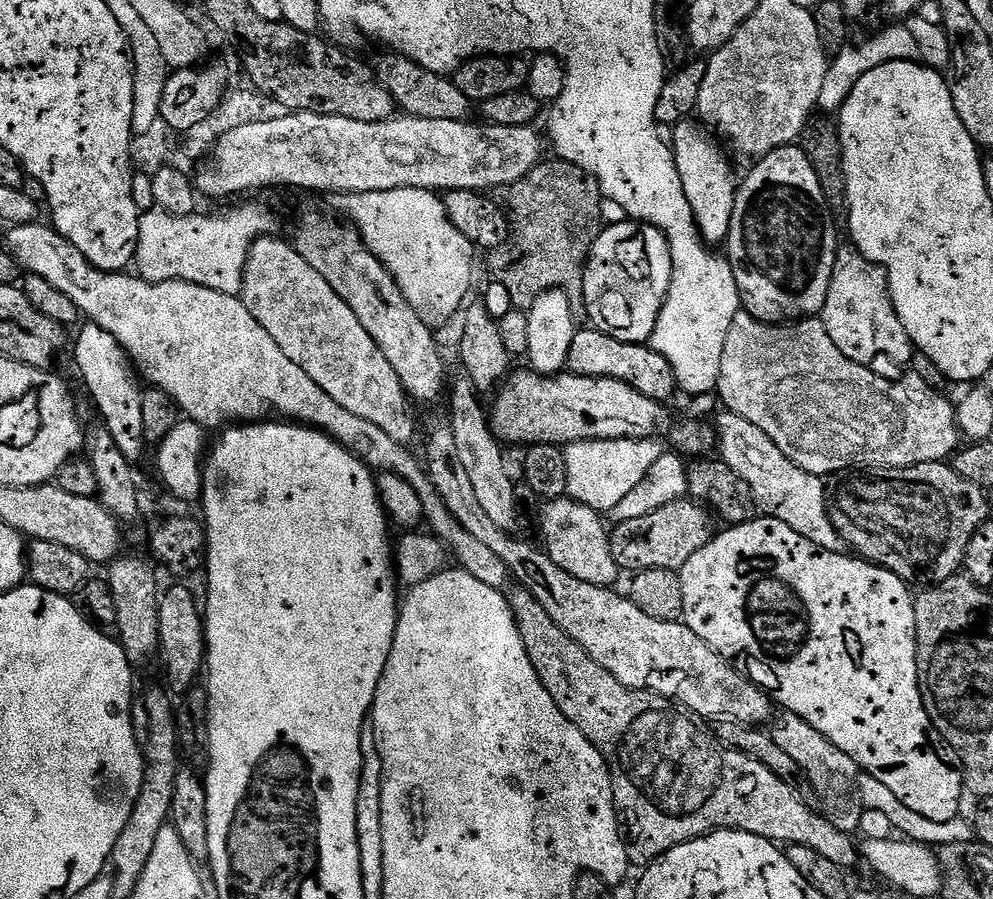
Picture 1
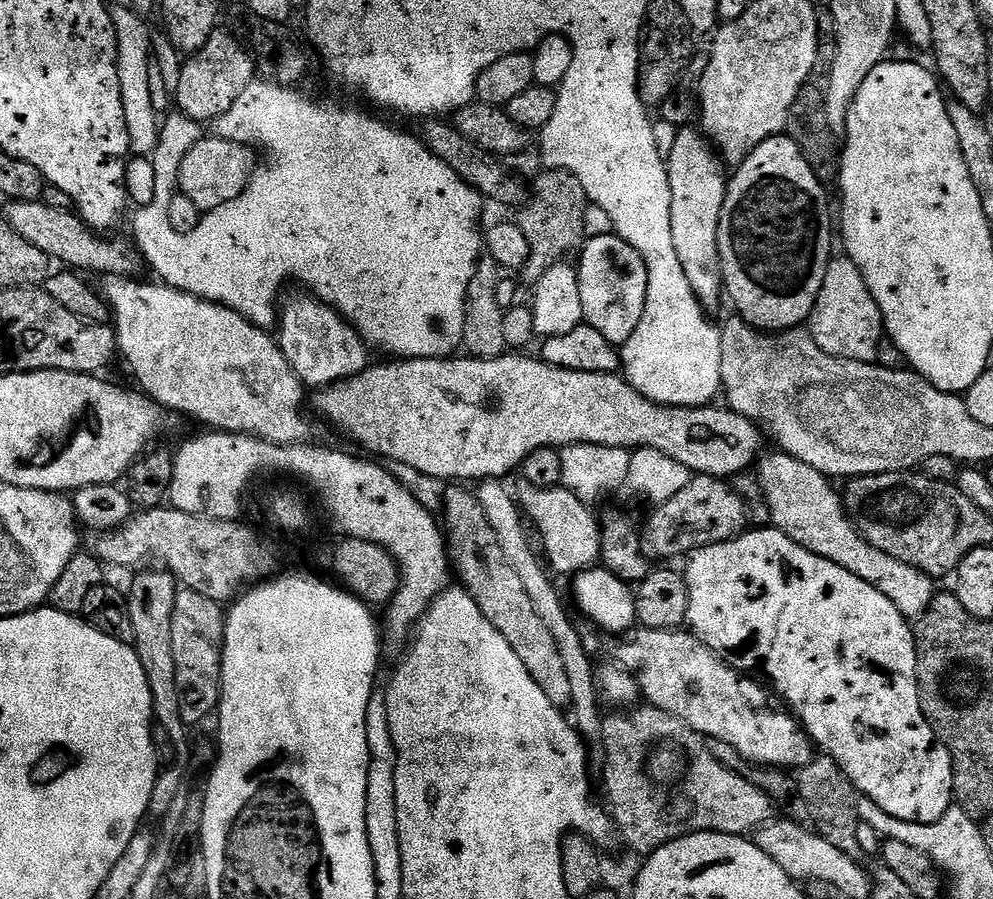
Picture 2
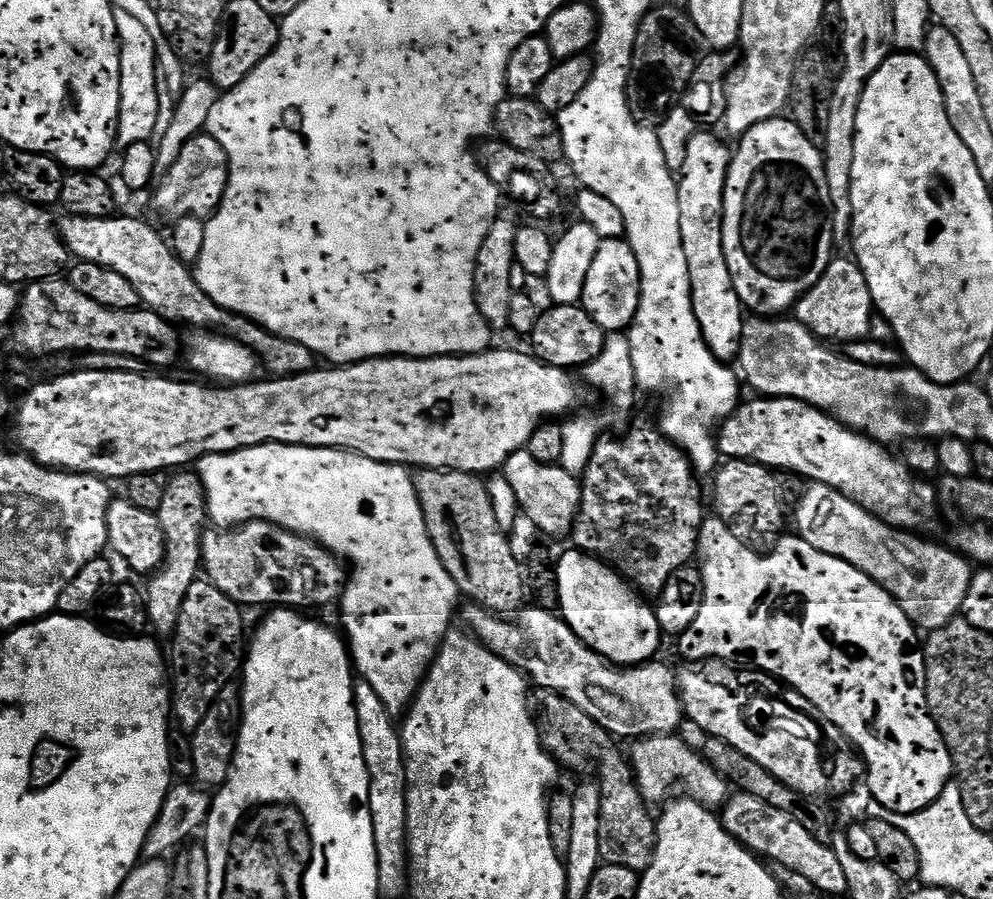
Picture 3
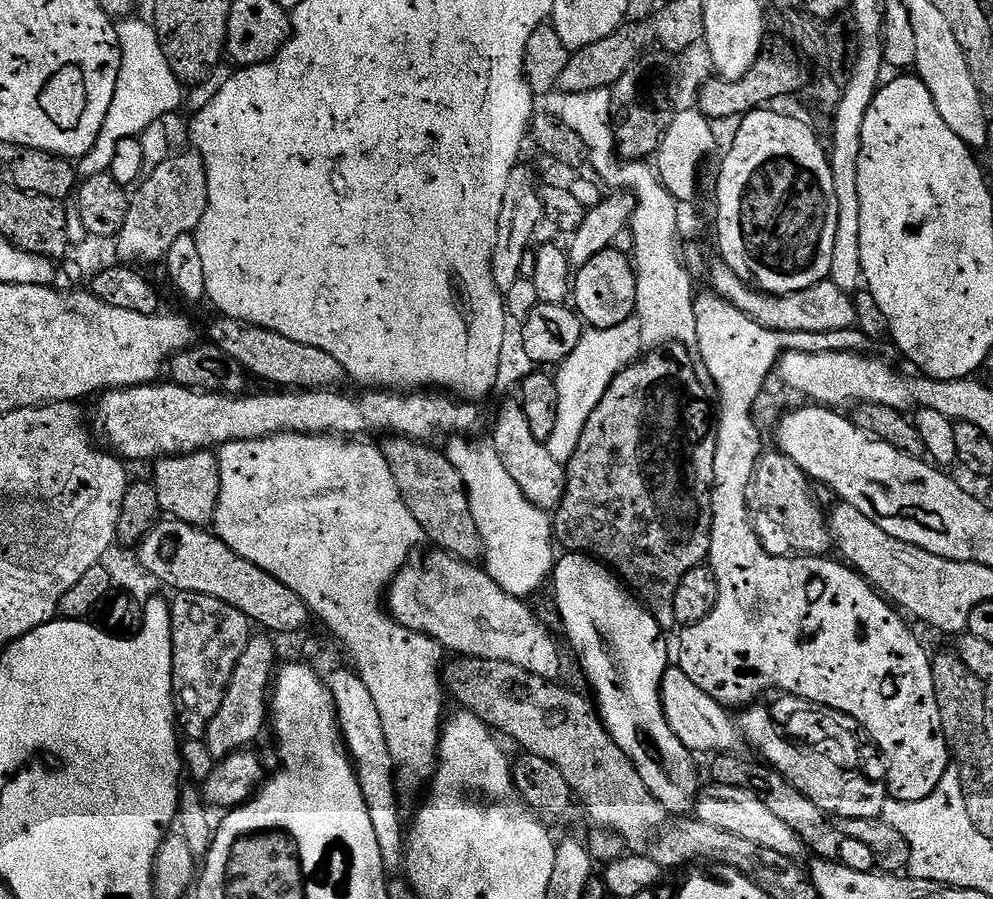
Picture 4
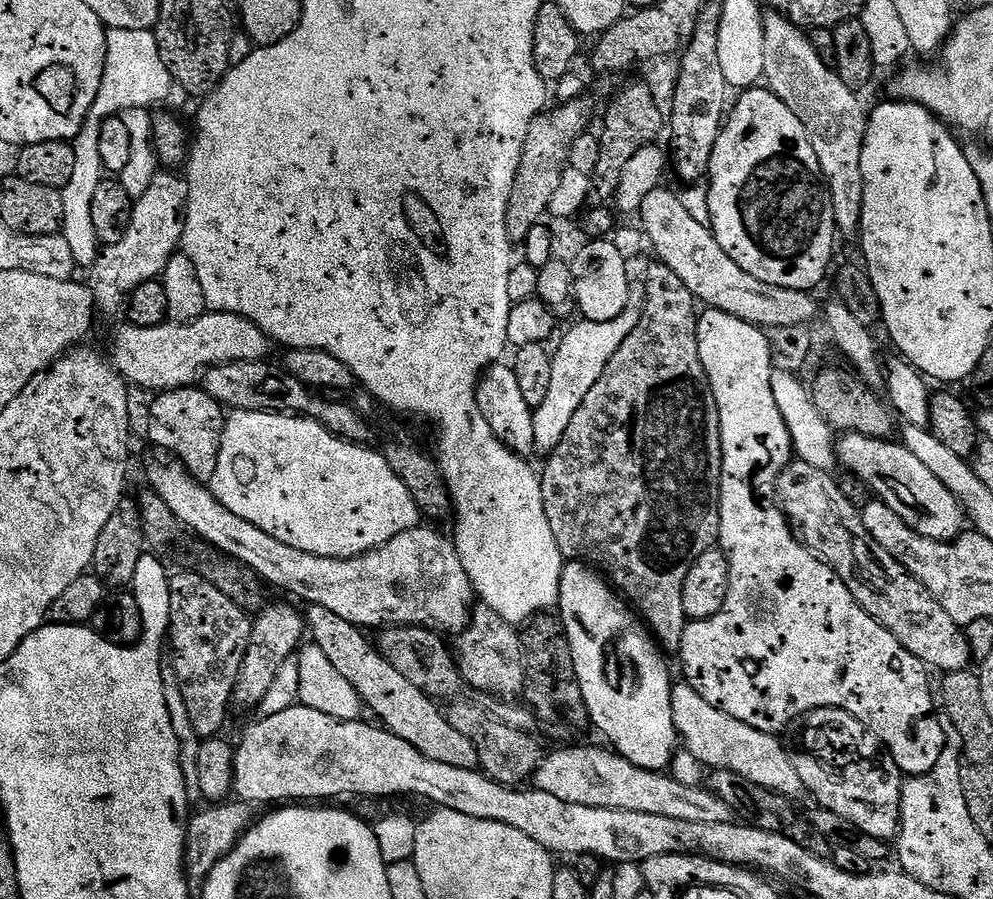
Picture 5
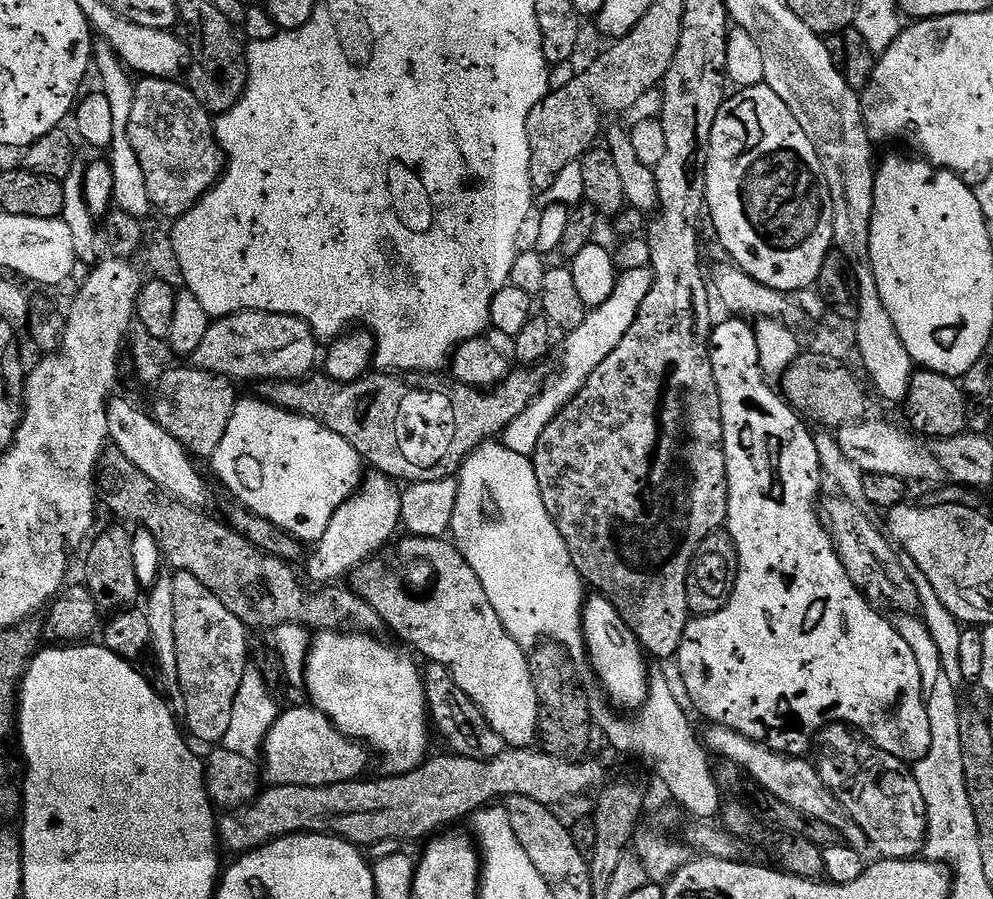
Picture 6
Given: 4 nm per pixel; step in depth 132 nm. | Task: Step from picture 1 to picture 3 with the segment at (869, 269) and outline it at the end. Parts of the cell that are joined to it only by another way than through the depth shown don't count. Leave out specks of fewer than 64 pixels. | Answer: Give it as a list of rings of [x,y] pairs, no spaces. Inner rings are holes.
[[[833,258],[826,266],[819,282],[796,302],[794,319],[802,326],[806,326],[821,342],[869,339],[868,331],[874,315],[870,286],[866,286],[866,274],[862,274],[855,259],[847,259]]]

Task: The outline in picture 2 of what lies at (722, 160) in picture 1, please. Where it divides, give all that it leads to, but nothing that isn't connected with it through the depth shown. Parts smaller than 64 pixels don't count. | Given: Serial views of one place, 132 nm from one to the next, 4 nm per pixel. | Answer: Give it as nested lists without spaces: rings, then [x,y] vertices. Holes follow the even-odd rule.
[[[684,126],[679,129],[672,147],[667,149],[666,163],[668,177],[672,187],[672,229],[674,230],[674,246],[678,250],[678,258],[682,262],[682,270],[686,270],[686,278],[696,291],[700,303],[705,309],[713,310],[726,296],[724,287],[724,269],[720,260],[720,232],[722,236],[722,221],[724,219],[724,199],[728,193],[729,177],[724,176],[725,165],[707,135],[699,127]]]

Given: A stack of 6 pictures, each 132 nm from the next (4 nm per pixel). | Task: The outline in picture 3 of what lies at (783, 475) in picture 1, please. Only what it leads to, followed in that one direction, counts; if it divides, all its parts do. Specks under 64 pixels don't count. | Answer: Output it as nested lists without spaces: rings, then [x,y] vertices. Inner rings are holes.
[[[809,483],[795,501],[796,528],[795,531],[814,550],[822,550],[822,554],[830,554],[850,562],[862,574],[866,574],[882,590],[886,590],[902,606],[902,610],[908,615],[917,629],[925,633],[938,630],[950,621],[957,619],[962,613],[962,602],[966,602],[966,590],[970,590],[973,565],[965,557],[951,547],[943,548],[940,544],[931,544],[928,540],[919,540],[919,535],[911,531],[894,528],[884,523],[876,516],[869,514],[862,506],[850,502],[838,490],[834,490],[825,484]]]

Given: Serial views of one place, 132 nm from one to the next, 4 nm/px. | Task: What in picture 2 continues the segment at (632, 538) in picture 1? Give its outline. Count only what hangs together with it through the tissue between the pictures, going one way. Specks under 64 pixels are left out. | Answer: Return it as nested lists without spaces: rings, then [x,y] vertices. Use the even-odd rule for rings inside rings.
[[[693,475],[683,490],[674,498],[651,509],[652,517],[642,528],[642,543],[649,557],[687,557],[694,549],[723,540],[733,540],[749,527],[748,508],[745,497],[727,479],[718,476]]]

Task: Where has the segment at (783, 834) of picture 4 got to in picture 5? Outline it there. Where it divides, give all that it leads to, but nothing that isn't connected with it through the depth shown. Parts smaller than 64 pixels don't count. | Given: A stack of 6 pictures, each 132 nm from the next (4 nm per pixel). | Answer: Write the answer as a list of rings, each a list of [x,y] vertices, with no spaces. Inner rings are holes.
[[[560,748],[549,756],[547,753],[536,767],[535,788],[574,806],[662,814],[662,818],[678,818],[678,822],[733,823],[733,805],[722,802],[707,787],[686,786],[671,774],[642,770],[614,750],[604,748]]]

